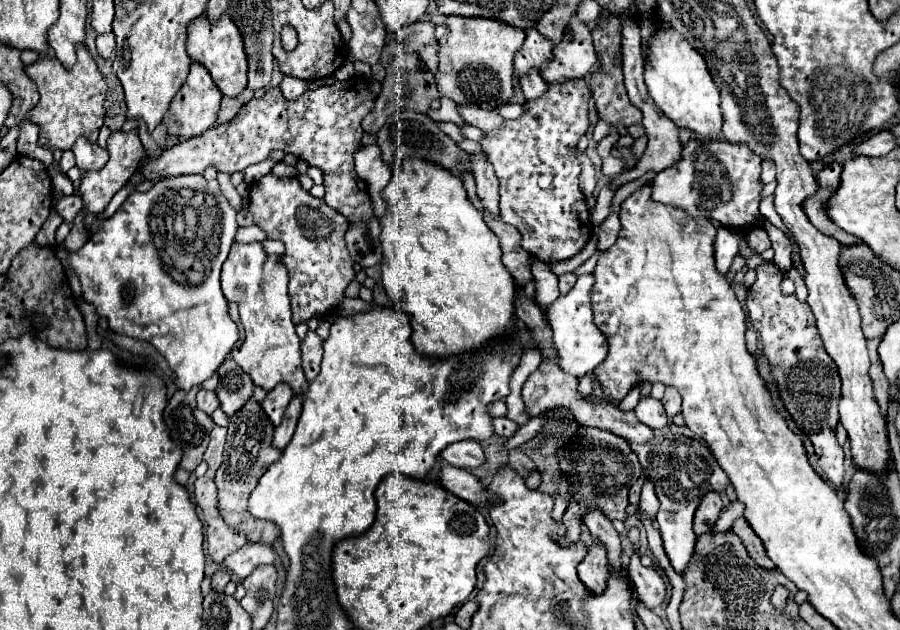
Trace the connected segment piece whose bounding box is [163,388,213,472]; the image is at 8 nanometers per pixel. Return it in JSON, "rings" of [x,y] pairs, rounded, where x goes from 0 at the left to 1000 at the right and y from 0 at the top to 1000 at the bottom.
{"rings":[[[212,616],[210,622],[197,619],[181,654],[181,667],[190,683],[192,702],[203,714],[199,740],[210,749],[214,749],[226,730],[226,717],[237,683],[237,667],[219,648],[217,625],[219,616]]]}

